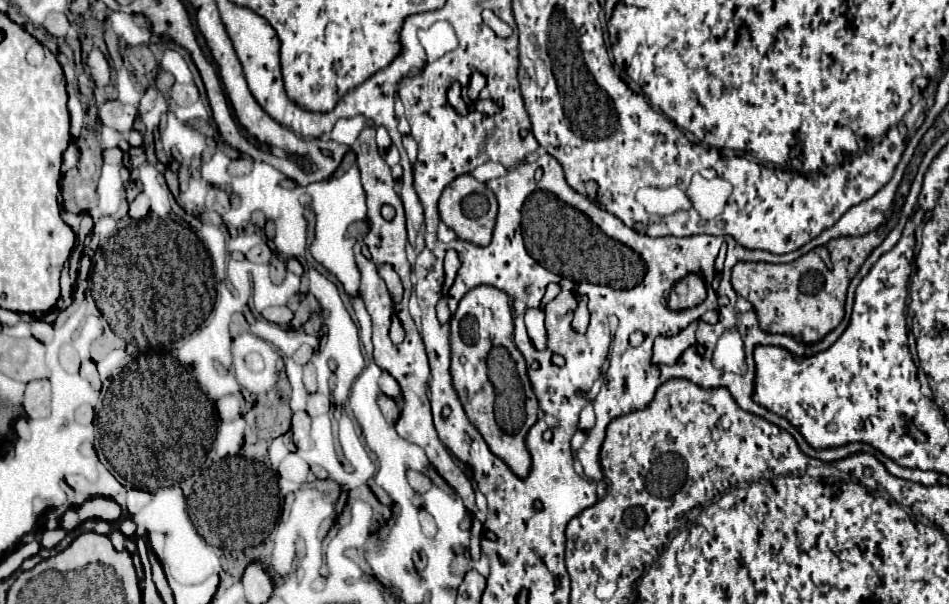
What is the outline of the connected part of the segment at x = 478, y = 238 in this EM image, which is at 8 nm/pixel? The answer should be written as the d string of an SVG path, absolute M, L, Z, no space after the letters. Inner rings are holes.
M461 175L461 177L457 177L455 181L451 181L445 187L445 191L443 191L441 199L439 199L439 215L441 215L441 221L449 229L453 229L459 239L469 241L469 243L479 245L479 247L485 247L485 245L489 245L491 235L493 235L495 215L497 215L497 201L495 201L493 191L489 191L489 187L485 183L479 183L471 175ZM465 203L467 205L475 203L475 205L471 205L471 211L469 211L469 207L465 211Z

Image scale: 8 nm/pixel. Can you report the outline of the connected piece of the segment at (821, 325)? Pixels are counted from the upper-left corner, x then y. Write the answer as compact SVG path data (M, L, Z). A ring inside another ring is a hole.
M881 225L875 231L861 237L839 237L827 243L829 265L821 259L819 251L799 257L789 265L773 265L773 263L747 263L741 261L733 267L731 285L737 295L747 299L757 317L759 325L765 333L781 333L791 337L801 337L805 345L811 341L821 341L827 335L827 315L835 309L845 313L845 299L849 281L857 275L869 253L881 245L887 235L887 227Z

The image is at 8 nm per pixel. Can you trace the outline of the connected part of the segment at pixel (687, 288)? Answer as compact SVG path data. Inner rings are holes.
M687 275L669 293L669 307L673 311L683 311L697 307L707 297L705 283L699 275Z

